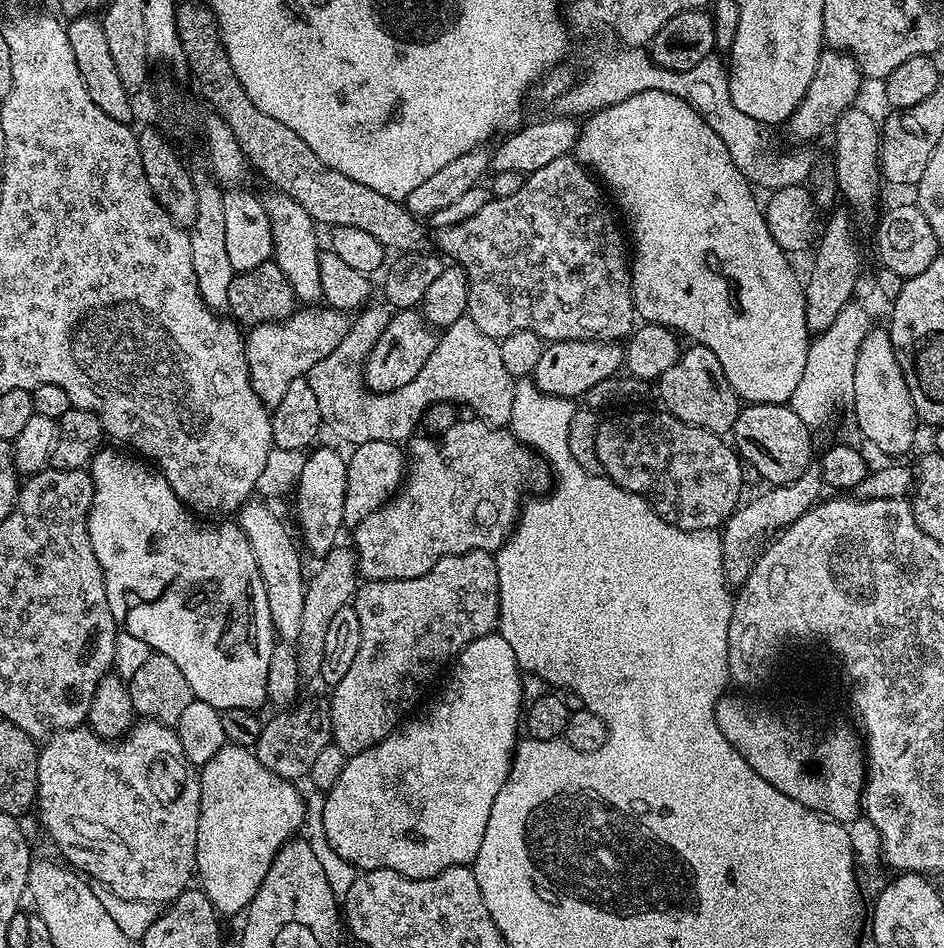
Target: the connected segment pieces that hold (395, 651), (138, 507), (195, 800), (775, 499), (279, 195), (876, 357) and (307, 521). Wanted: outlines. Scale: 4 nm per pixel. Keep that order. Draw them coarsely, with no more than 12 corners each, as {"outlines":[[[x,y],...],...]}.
{"outlines":[[[490,552],[356,589],[358,655],[331,689],[347,756],[400,727],[500,623]],[[101,447],[90,546],[117,625],[221,712],[278,643],[236,522]],[[175,727],[39,749],[40,824],[120,899],[197,875],[200,774]],[[813,462],[793,484],[741,503],[722,525],[729,585],[770,538],[821,503]],[[284,192],[262,203],[297,301],[322,300],[315,220]],[[887,329],[859,347],[859,430],[898,458],[918,417]],[[316,446],[294,485],[303,547],[322,558],[344,528],[348,461]]]}

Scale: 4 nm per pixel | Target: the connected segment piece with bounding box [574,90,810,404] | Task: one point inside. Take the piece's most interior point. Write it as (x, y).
(705, 266)

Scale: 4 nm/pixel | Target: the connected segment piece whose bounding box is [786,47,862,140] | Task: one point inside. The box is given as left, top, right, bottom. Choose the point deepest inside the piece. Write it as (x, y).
(835, 87)

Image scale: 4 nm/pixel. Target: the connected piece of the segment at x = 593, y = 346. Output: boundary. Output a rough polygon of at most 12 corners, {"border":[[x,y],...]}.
{"border":[[553,340],[534,379],[552,396],[580,398],[624,368],[602,340]]}

